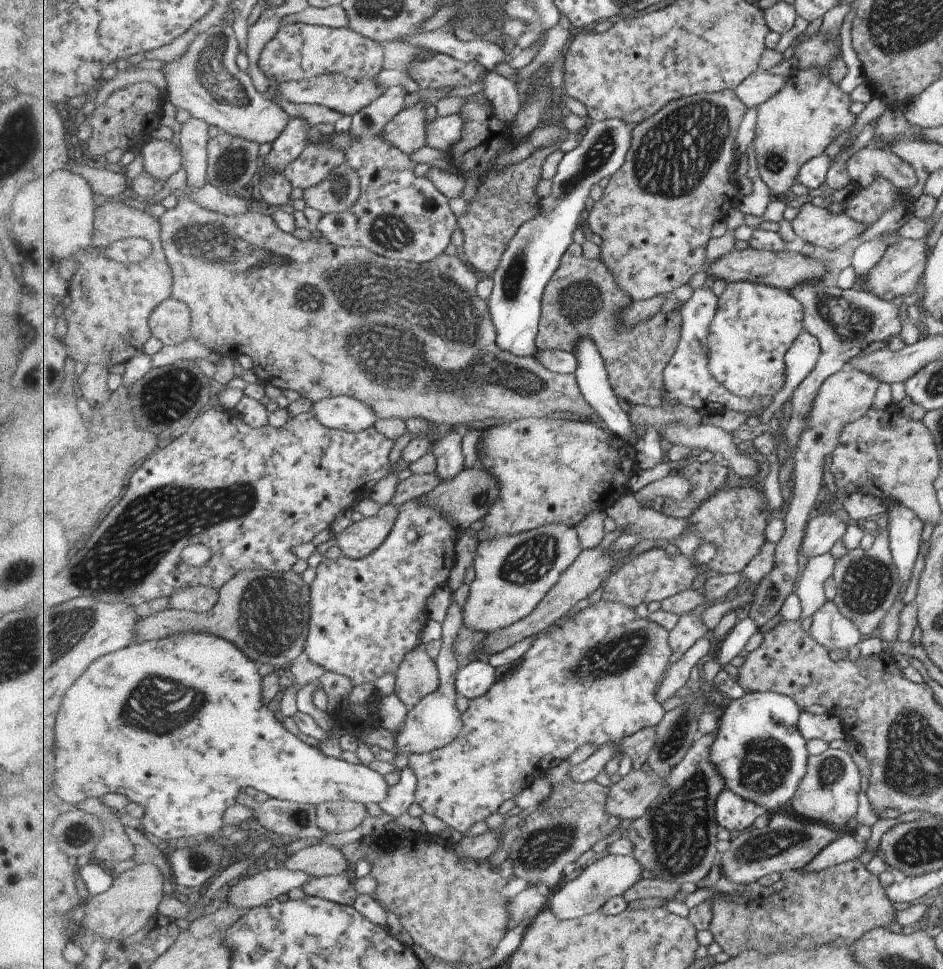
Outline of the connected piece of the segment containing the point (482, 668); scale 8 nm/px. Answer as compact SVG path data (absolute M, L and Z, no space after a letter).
M474 661L458 671L457 687L468 699L480 699L488 695L499 680L496 667L489 662Z

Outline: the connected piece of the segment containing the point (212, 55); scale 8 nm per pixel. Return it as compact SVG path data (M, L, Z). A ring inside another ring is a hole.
M233 22L214 25L211 29L198 35L189 46L187 53L166 64L163 71L169 77L169 100L176 109L189 110L192 117L202 119L211 126L216 126L226 133L261 145L274 144L293 121L293 117L278 103L268 100L256 86L253 76L243 71L239 65L239 46Z

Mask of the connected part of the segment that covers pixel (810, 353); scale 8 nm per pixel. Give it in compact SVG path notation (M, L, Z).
M803 330L786 355L787 383L779 397L780 403L791 402L802 380L812 372L821 351L817 337Z

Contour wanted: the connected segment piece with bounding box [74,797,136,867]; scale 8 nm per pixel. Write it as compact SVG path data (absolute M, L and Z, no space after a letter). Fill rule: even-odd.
M88 797L74 807L96 815L104 823L103 837L96 848L91 850L93 856L99 858L104 865L109 867L118 862L128 862L136 856L136 846L124 829L117 810L103 805L99 797Z

